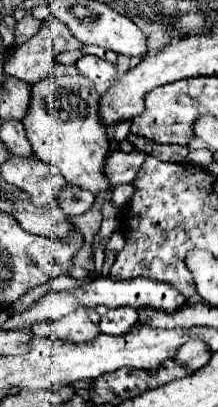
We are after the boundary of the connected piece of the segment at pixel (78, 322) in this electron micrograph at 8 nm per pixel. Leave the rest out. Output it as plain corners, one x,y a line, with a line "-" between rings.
82,305
62,319
48,323
34,323
32,331
34,335
46,335
52,339
72,339
72,341
88,341
94,339
96,333
100,333
100,329
88,319
88,309

